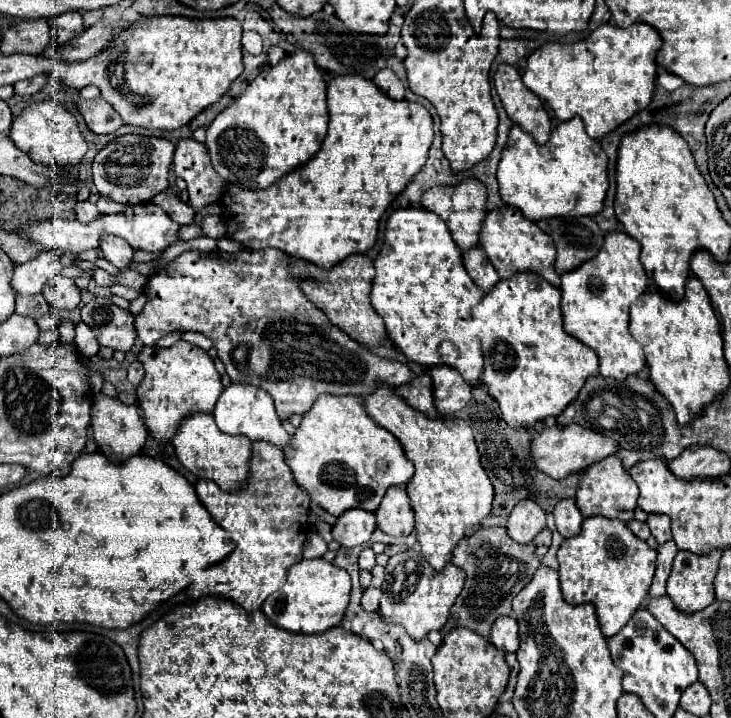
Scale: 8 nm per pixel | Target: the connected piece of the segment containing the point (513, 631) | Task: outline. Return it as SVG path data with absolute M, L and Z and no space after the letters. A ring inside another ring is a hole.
M502 616L494 622L490 632L490 642L502 652L516 652L520 638L518 638L518 622L512 616Z

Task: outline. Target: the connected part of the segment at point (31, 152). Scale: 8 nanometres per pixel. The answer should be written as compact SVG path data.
M38 102L24 108L14 118L8 136L32 160L42 164L52 164L56 170L64 170L66 166L70 168L78 166L86 154L86 142L78 130L76 118L66 110L66 106L58 102Z

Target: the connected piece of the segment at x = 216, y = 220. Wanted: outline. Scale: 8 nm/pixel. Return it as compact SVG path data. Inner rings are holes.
M208 216L204 220L204 224L202 224L202 230L210 238L220 238L220 236L226 234L226 224L224 224L224 220L220 216Z

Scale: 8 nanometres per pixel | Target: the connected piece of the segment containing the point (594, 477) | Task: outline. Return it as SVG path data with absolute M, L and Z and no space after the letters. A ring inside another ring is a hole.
M608 456L606 460L600 460L598 464L586 468L580 476L578 490L576 490L576 504L584 518L606 516L606 518L620 518L628 522L636 508L636 498L638 498L638 486L624 470L622 460L618 456Z

